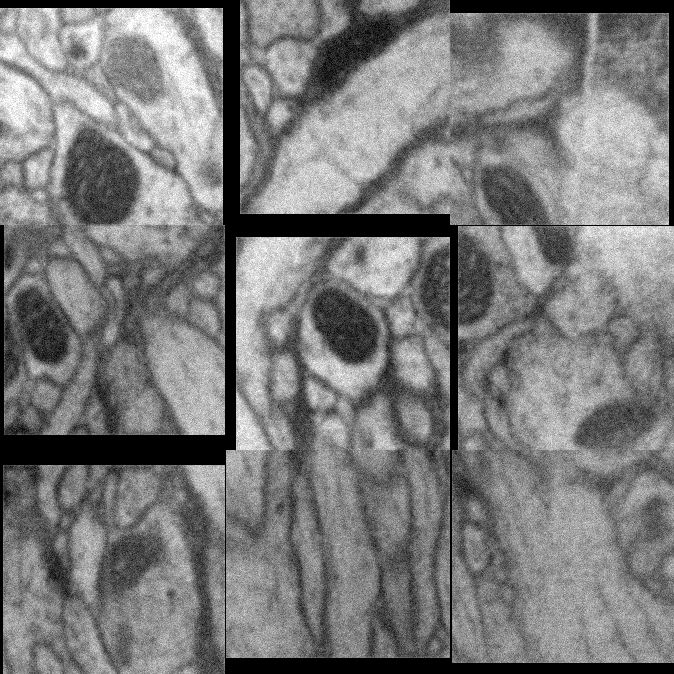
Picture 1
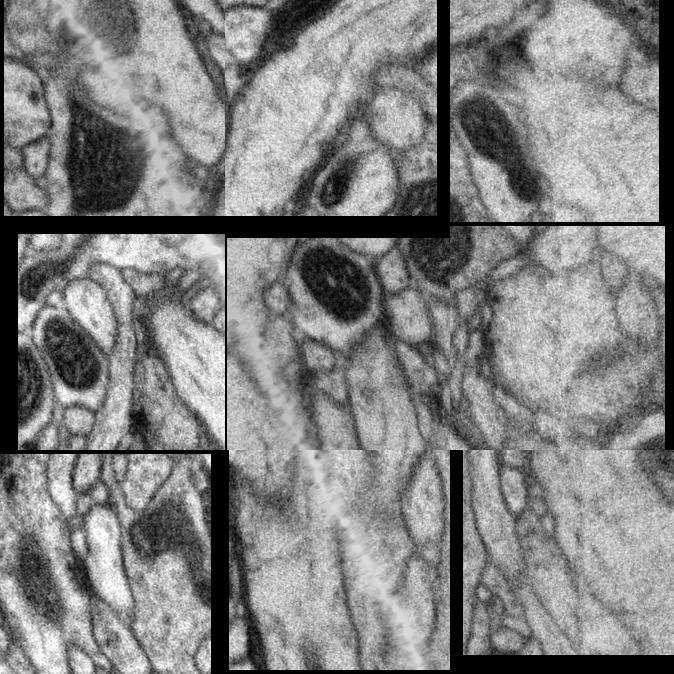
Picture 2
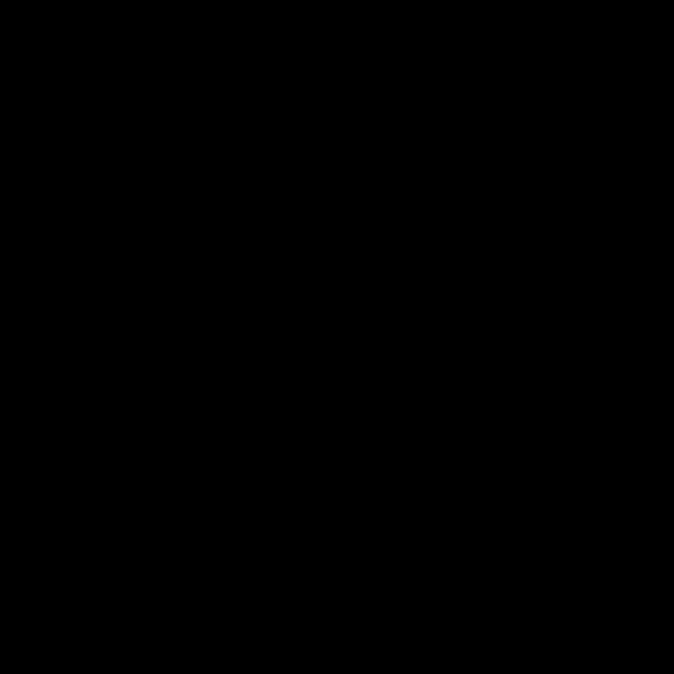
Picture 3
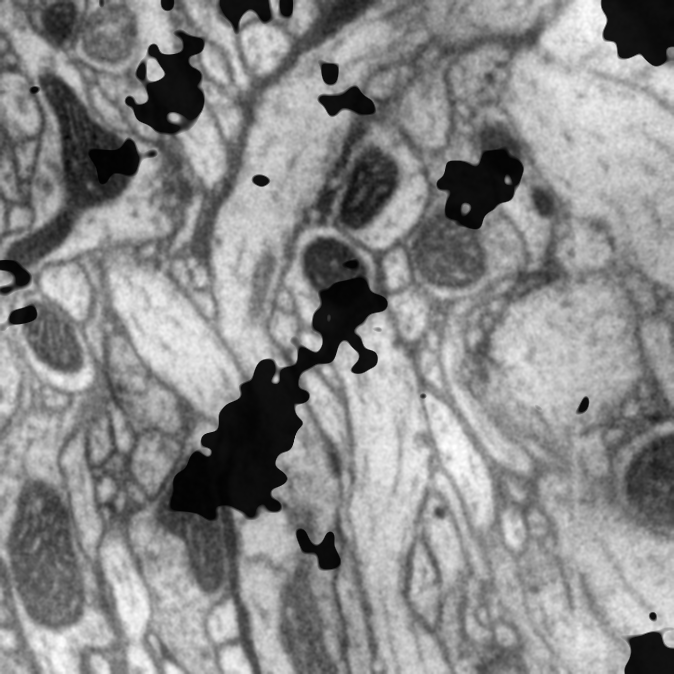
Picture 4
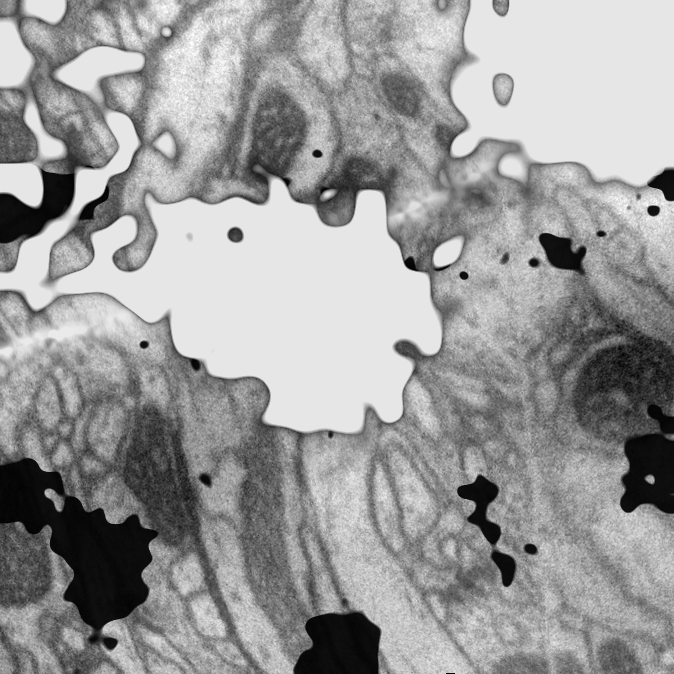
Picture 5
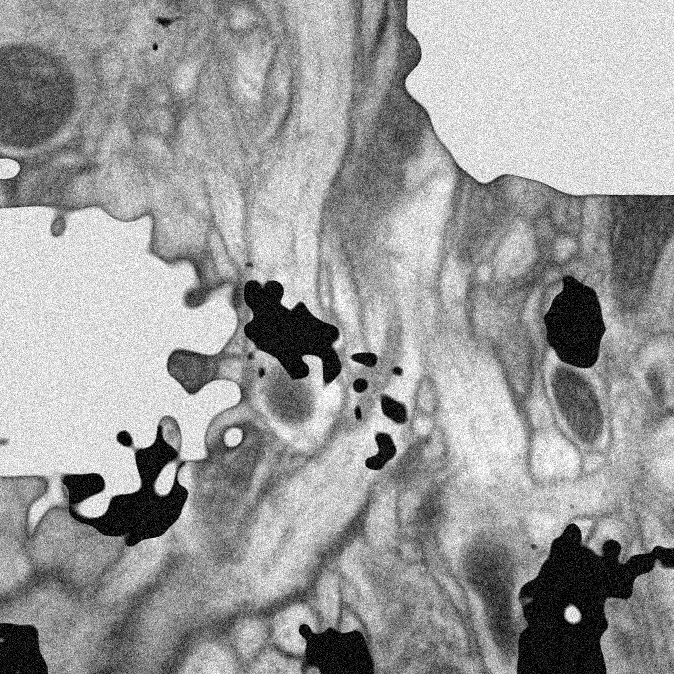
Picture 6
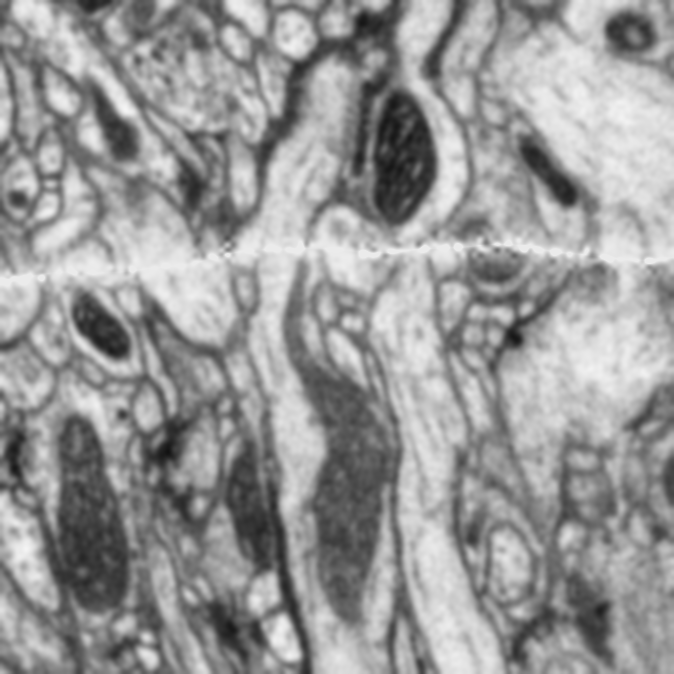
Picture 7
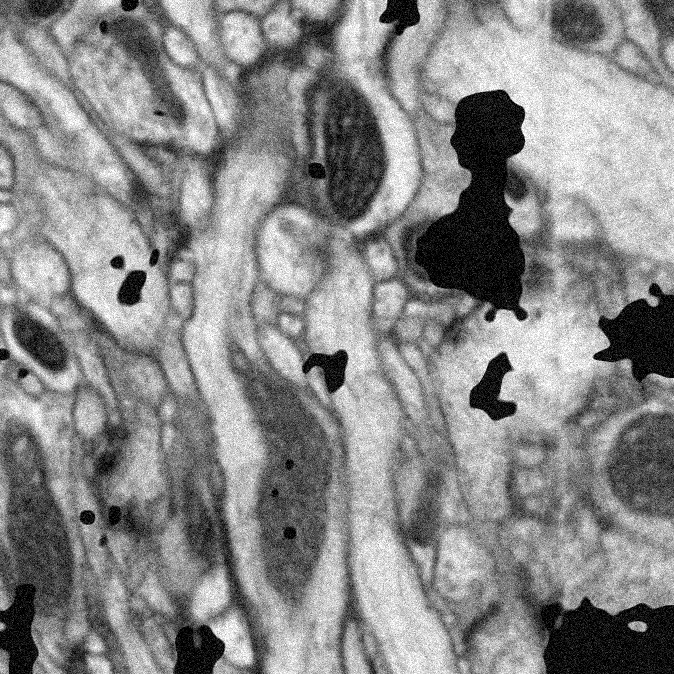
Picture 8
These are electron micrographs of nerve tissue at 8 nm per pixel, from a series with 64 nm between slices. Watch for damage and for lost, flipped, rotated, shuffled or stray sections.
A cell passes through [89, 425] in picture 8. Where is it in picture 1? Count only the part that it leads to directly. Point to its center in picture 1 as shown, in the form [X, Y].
[74, 487]

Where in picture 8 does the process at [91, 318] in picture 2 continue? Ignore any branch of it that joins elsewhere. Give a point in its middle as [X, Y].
[37, 266]

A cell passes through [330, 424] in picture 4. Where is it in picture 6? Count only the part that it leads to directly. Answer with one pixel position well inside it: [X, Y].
[346, 306]

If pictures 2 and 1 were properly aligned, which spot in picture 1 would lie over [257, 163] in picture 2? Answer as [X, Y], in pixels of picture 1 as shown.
[294, 196]

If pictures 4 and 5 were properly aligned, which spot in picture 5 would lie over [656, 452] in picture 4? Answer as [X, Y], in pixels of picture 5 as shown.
[603, 367]

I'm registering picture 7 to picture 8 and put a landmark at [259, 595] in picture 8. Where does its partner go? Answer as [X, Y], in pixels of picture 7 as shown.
[311, 591]

